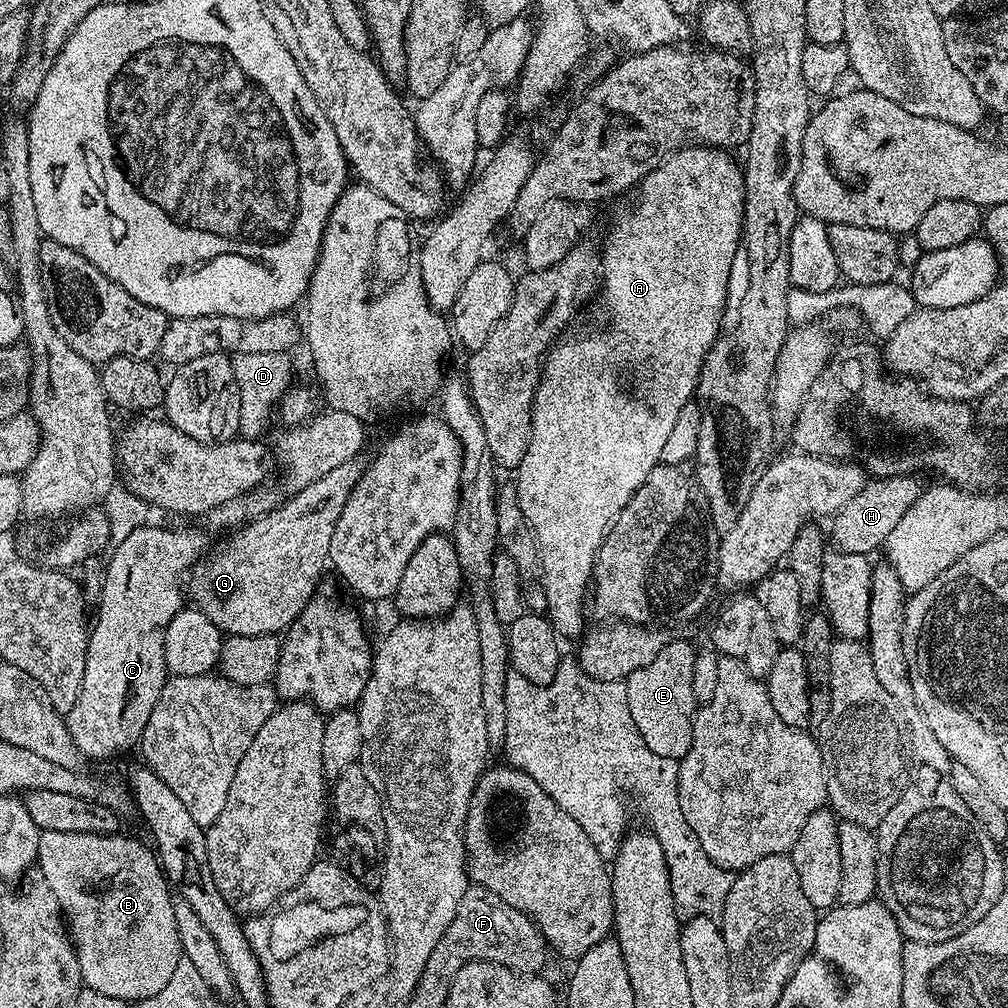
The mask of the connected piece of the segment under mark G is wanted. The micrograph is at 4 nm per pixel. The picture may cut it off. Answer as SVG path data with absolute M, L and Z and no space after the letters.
M357 458L350 462L342 462L342 466L337 466L335 470L330 470L330 474L326 474L326 478L318 478L318 482L310 482L310 486L306 486L300 492L291 493L291 495L287 497L288 501L286 501L285 504L284 501L277 503L276 507L273 508L272 511L267 512L265 516L258 516L255 520L250 520L247 524L237 527L235 531L229 535L233 536L230 537L217 552L209 551L203 559L192 565L190 575L186 580L186 592L190 597L191 603L199 606L206 614L206 618L210 618L210 622L214 622L214 626L218 626L221 632L228 636L280 634L287 630L290 625L296 621L298 614L308 605L310 598L315 594L318 585L321 583L322 577L320 577L320 575L324 572L324 564L326 568L326 565L329 563L330 538L334 538L334 526L338 526L338 518L342 518L342 510L350 498L353 486L362 478L366 467L365 461L362 461L363 459Z

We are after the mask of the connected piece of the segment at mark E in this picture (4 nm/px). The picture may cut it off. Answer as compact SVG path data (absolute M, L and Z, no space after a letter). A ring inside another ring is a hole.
M669 639L648 666L634 670L626 679L631 717L646 746L662 758L679 761L692 745L692 723L696 720L694 668L697 649L684 640Z

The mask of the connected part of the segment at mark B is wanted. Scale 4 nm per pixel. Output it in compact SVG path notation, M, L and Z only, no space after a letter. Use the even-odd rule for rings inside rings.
M41 831L36 864L60 903L80 963L81 981L98 994L135 1002L158 994L170 982L182 951L175 926L174 896L168 893L170 883L160 861L147 843L124 835Z

